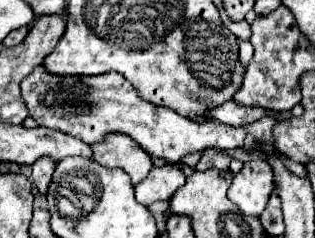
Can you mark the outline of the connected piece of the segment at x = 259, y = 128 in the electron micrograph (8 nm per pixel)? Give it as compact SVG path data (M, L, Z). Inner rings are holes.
M37 66L21 82L21 98L27 104L29 116L45 128L55 128L71 134L87 144L99 142L105 134L121 132L131 136L147 154L165 158L167 162L179 162L189 152L199 152L205 148L241 148L247 134L253 134L263 144L273 144L271 130L275 126L273 118L261 118L253 124L233 128L217 120L193 122L171 108L157 106L137 94L137 90L121 78L121 74L99 74L99 76L67 76L59 78Z

